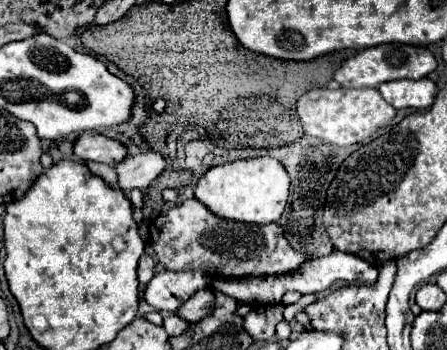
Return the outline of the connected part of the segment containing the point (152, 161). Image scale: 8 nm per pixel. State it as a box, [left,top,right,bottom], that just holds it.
[115,151,165,193]

